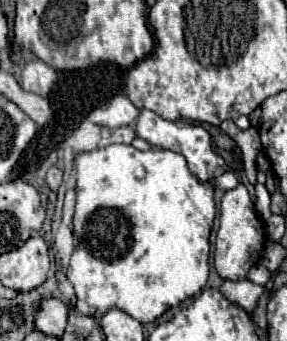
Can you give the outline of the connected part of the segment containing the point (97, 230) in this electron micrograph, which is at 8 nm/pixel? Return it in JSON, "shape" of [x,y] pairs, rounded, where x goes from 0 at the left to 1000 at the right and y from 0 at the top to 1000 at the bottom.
{"shape":[[[345,367],[345,431],[331,443],[275,443],[261,455],[261,560],[268,560],[268,595],[261,595],[261,636],[254,636],[254,701],[261,701],[261,736],[247,748],[240,783],[233,783],[233,818],[247,824],[261,865],[275,883],[296,883],[310,894],[310,918],[345,935],[366,912],[380,906],[422,906],[436,918],[449,918],[463,935],[477,935],[491,953],[505,947],[533,947],[540,935],[554,935],[582,906],[686,871],[700,859],[700,848],[721,830],[728,812],[728,689],[742,672],[742,642],[749,642],[749,548],[721,537],[707,537],[700,525],[672,519],[645,460],[631,460],[624,449],[603,443],[568,443],[568,437],[519,437],[519,443],[477,443],[456,422],[411,422],[404,408],[404,384],[418,372],[352,372]]]}

